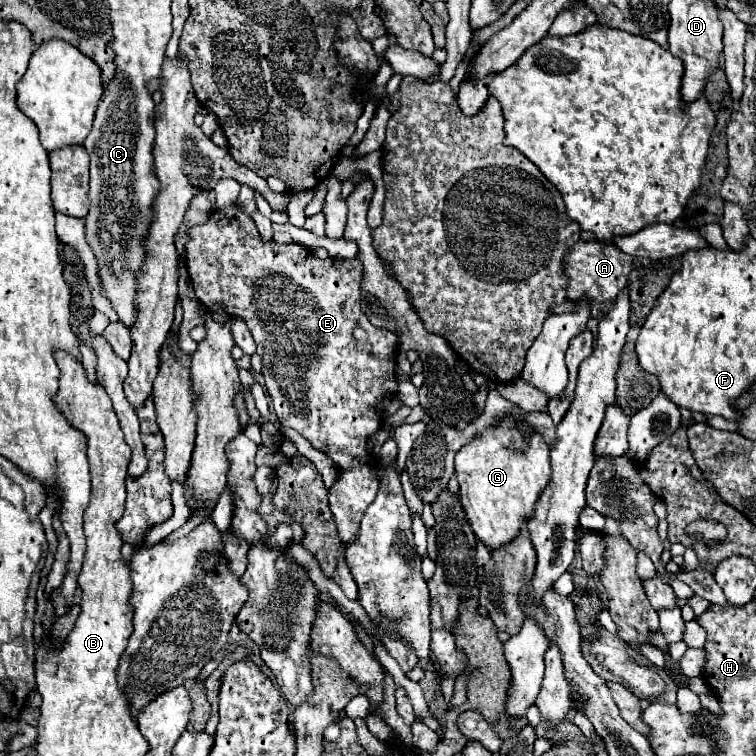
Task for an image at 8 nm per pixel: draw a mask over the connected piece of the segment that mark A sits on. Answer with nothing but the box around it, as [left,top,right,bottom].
[565,240,633,302]

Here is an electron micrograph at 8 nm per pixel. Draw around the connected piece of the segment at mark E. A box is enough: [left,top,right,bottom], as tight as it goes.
[185,206,399,544]

